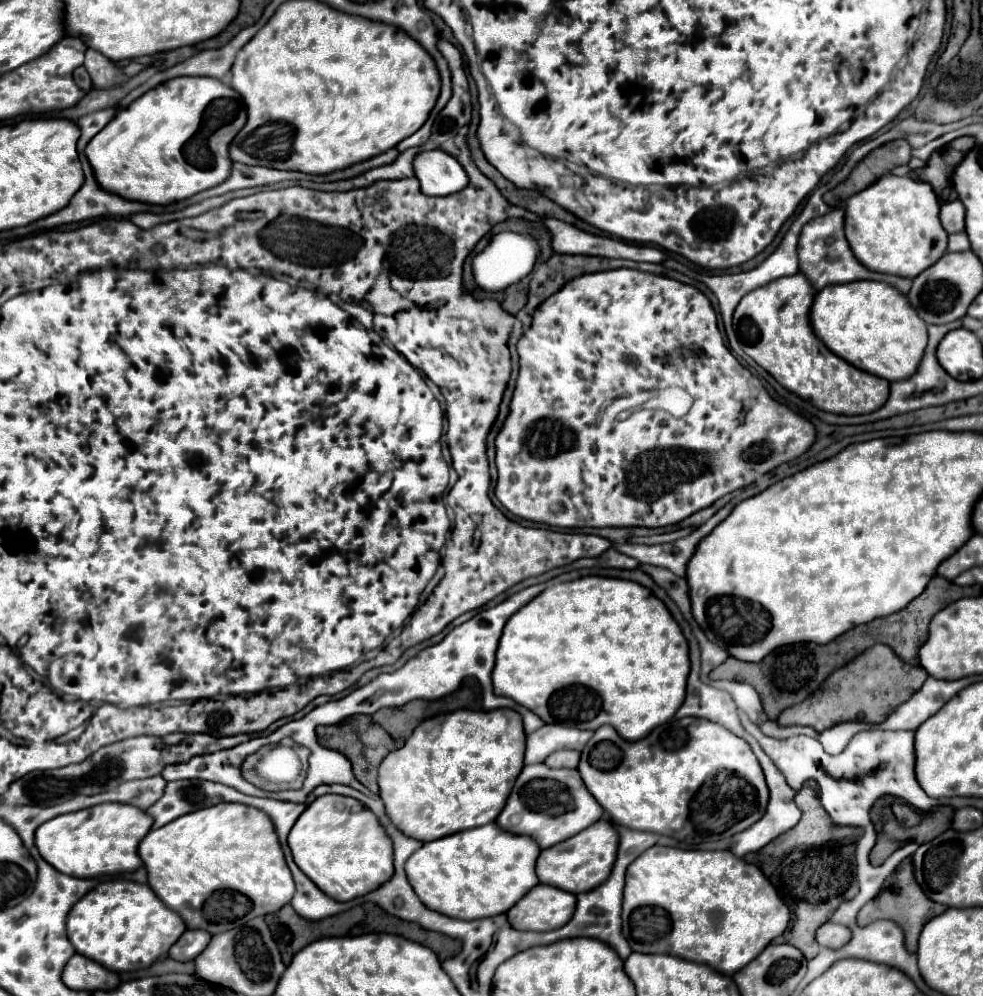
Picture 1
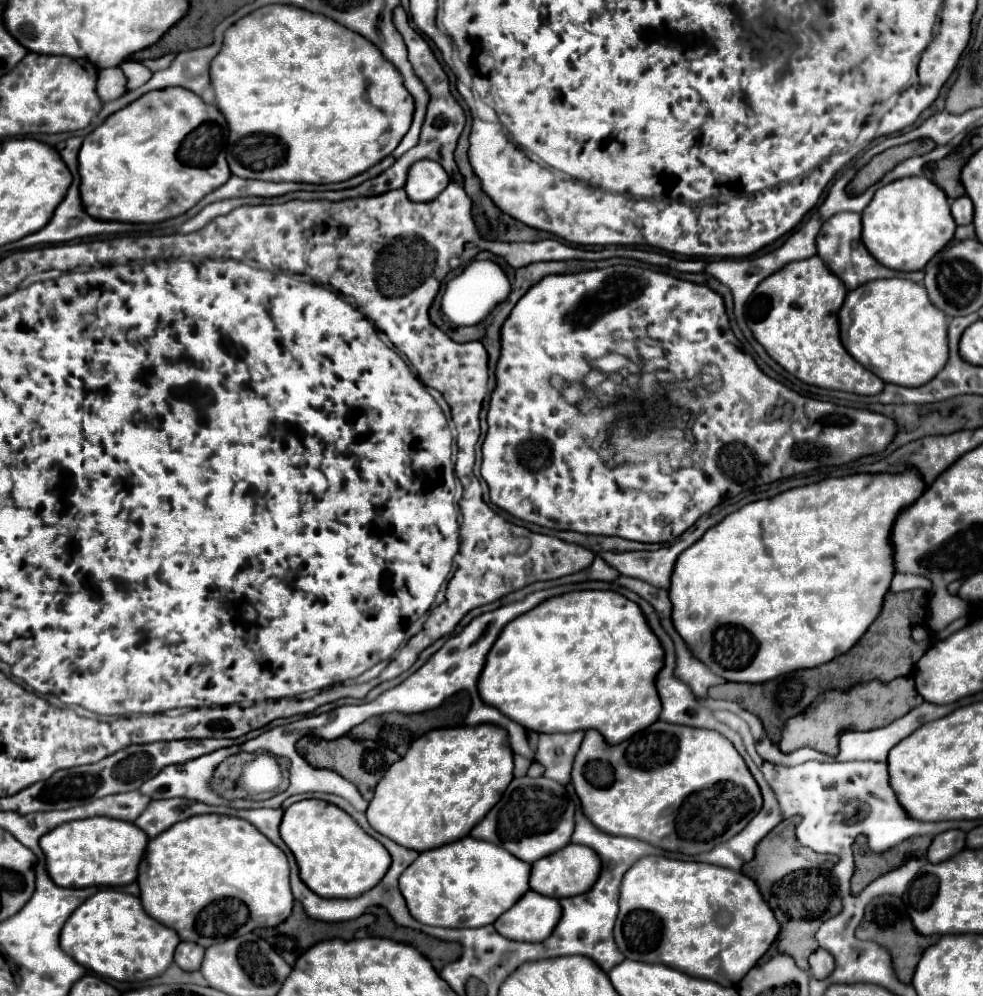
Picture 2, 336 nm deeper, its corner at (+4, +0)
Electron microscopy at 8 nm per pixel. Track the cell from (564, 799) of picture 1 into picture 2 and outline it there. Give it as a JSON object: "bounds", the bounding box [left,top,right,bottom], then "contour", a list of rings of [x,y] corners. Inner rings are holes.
{"bounds":[472,777,574,863],"contour":[[[518,777],[504,791],[502,799],[490,809],[490,813],[472,829],[472,837],[490,841],[504,847],[514,857],[534,863],[540,857],[562,849],[570,843],[574,829],[574,803],[568,797],[564,785],[546,777]]]}

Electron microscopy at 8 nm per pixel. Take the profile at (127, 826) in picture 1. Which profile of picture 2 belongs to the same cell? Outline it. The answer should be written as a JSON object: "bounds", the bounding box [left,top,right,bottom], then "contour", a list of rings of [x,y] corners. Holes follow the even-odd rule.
{"bounds":[40,817,148,887],"contour":[[[92,817],[64,823],[40,839],[46,855],[46,871],[60,887],[122,887],[136,881],[138,863],[148,845],[148,837],[134,823]]]}

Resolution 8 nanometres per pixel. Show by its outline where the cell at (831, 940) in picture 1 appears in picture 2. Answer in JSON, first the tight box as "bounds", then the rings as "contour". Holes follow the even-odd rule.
{"bounds":[810,949,834,979],"contour":[[[818,949],[816,953],[810,955],[810,975],[814,979],[824,979],[832,973],[834,969],[834,957],[824,951],[824,949]]]}

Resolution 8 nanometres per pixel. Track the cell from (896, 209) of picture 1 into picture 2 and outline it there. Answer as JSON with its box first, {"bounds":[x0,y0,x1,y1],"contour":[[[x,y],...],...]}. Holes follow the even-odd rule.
{"bounds":[862,177,956,271],"contour":[[[904,177],[880,187],[862,213],[862,241],[886,267],[920,271],[954,237],[956,223],[950,215],[946,193],[926,177]]]}

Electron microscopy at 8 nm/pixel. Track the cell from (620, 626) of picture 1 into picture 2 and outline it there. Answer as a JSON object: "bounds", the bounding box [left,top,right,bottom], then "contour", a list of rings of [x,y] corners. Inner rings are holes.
{"bounds":[478,591,662,745],"contour":[[[572,591],[560,597],[552,597],[544,603],[540,603],[538,607],[530,609],[528,613],[522,613],[520,617],[512,619],[500,633],[500,637],[496,639],[496,643],[492,645],[488,657],[486,657],[486,665],[484,671],[480,675],[478,681],[478,691],[480,697],[486,705],[496,707],[500,713],[504,713],[506,717],[510,717],[512,721],[520,723],[526,729],[532,729],[536,733],[572,733],[572,731],[586,731],[586,729],[596,729],[602,733],[602,737],[610,743],[616,745],[628,737],[632,737],[632,733],[638,733],[640,729],[646,729],[648,725],[652,725],[652,721],[658,719],[660,713],[660,699],[656,693],[656,673],[662,667],[662,647],[660,641],[656,639],[656,635],[652,633],[652,629],[648,627],[640,607],[632,601],[628,601],[626,597],[622,597],[620,593],[614,591]]]}

